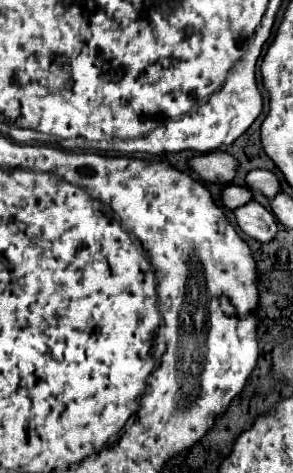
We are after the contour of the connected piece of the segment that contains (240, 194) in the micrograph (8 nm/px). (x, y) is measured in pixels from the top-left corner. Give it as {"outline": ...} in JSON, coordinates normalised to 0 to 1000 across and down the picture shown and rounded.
{"outline":[[[788,389],[761,402],[761,431],[788,444],[823,440],[829,431],[843,431],[857,423],[863,423],[863,414],[857,414],[857,402],[843,393],[795,393]]]}

